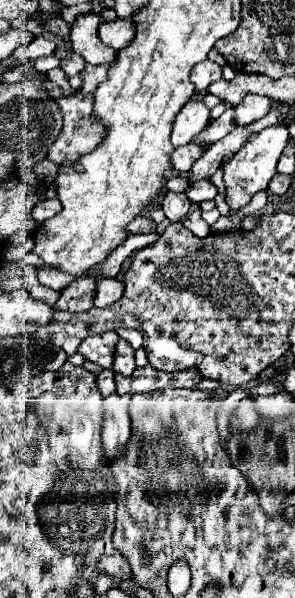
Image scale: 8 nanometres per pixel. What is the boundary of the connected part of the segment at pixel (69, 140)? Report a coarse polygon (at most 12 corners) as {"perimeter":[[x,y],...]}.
{"perimeter":[[46,82],[64,114],[48,160],[64,164],[98,148],[106,128],[94,120],[92,94],[62,96]]}

